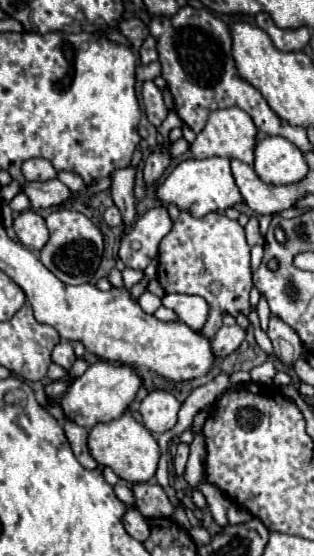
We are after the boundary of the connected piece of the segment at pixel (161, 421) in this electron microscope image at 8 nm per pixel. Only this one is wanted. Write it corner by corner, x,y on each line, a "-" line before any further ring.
154,390
150,392
142,404
140,404
140,416
144,420
144,426
150,432
166,432
172,430
178,422
178,410
180,402
166,390

